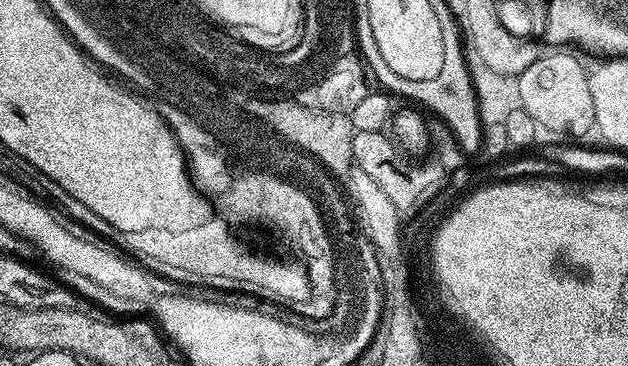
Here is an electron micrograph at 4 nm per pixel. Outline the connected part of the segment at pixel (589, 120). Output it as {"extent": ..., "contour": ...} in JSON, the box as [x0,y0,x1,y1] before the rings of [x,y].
{"extent":[516,53,596,140],"contour":[[[541,53],[538,60],[534,60],[534,64],[530,64],[530,68],[526,68],[526,72],[522,72],[520,77],[516,79],[516,97],[519,105],[526,111],[530,112],[530,116],[534,116],[534,120],[545,131],[553,130],[556,134],[569,134],[569,139],[580,140],[583,134],[593,133],[596,121],[594,120],[594,99],[590,96],[590,84],[588,83],[589,71],[584,70],[584,66],[572,54],[548,54]]]}

